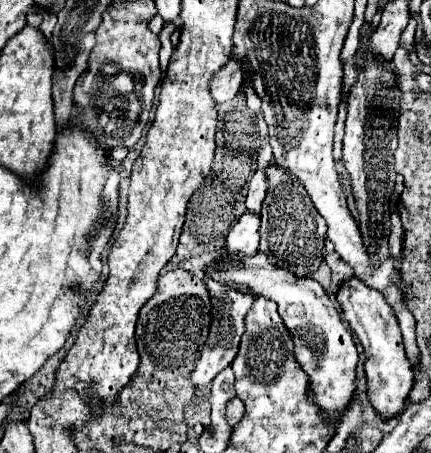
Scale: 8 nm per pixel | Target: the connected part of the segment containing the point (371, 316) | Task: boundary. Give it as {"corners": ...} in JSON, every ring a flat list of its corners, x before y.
{"corners":[[350,278,338,286,336,300,342,306,342,314,348,320,350,330,360,338,360,344,364,346,368,400,378,412,378,416,388,422,404,410,406,398,412,390,412,364,404,352,396,314,380,292,374,292,362,280,356,278]]}

